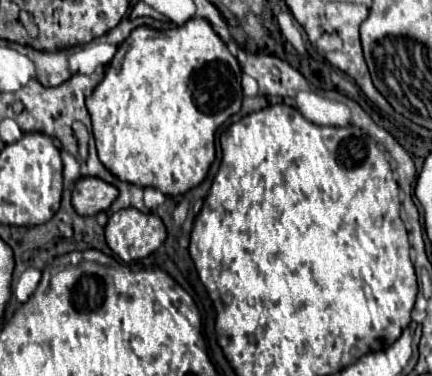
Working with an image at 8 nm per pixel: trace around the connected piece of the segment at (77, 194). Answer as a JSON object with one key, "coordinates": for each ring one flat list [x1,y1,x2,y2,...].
{"coordinates":[[82,176,72,190,72,206,80,216,94,216,102,210,108,210,116,196,116,186,104,182,102,178]]}

